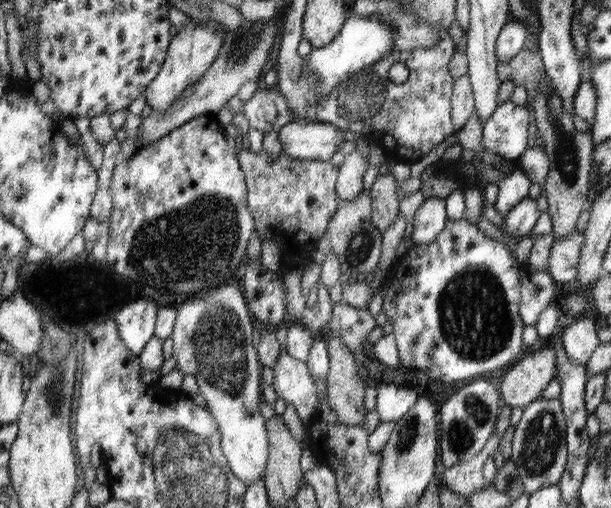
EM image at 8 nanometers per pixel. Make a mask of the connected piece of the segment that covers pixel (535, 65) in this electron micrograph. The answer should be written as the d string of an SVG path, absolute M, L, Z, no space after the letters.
M539 49L521 50L510 62L497 61L498 79L501 83L512 82L515 86L520 85L526 89L528 100L525 105L532 103L536 97L536 87L540 85L540 79L544 77L545 68Z

